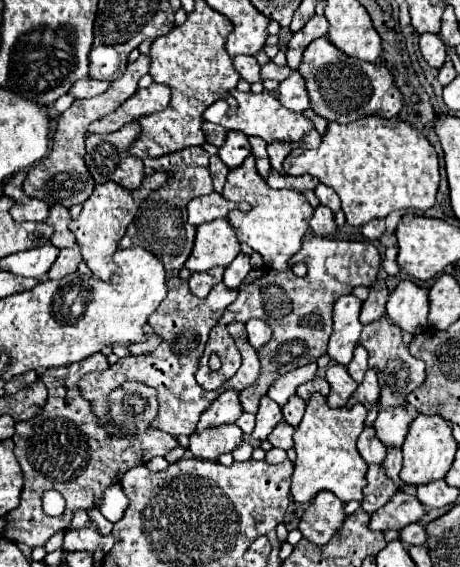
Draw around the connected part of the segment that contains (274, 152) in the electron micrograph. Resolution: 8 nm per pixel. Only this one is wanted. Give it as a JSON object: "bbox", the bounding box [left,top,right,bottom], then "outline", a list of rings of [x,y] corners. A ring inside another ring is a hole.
{"bbox":[268,141,294,173],"outline":[[[274,141],[268,145],[268,157],[270,157],[270,163],[272,167],[278,171],[278,173],[284,173],[284,167],[282,167],[282,161],[284,157],[292,151],[294,143],[286,143],[286,141]]]}

